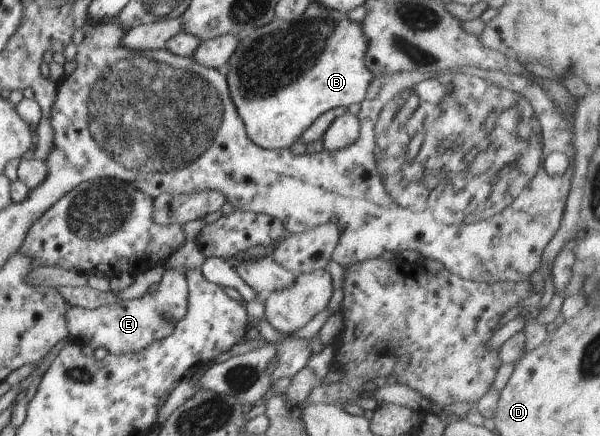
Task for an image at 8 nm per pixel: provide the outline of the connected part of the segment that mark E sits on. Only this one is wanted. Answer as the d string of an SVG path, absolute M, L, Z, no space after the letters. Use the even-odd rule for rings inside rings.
M165 270L155 292L149 292L139 299L119 300L95 309L66 305L66 322L70 337L82 347L104 347L111 354L139 352L154 341L171 335L174 324L187 313L188 281L179 270Z

